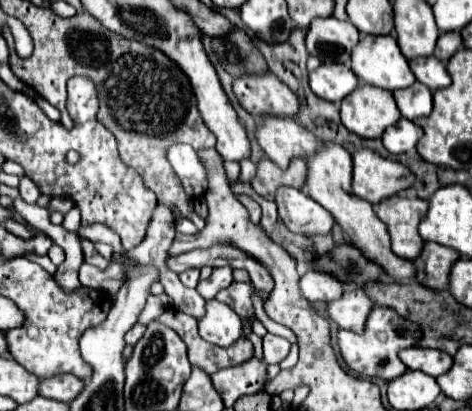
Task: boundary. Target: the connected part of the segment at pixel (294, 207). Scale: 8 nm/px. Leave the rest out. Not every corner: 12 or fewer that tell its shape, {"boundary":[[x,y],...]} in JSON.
{"boundary":[[279,187],[279,217],[293,233],[327,235],[331,213],[301,189]]}

